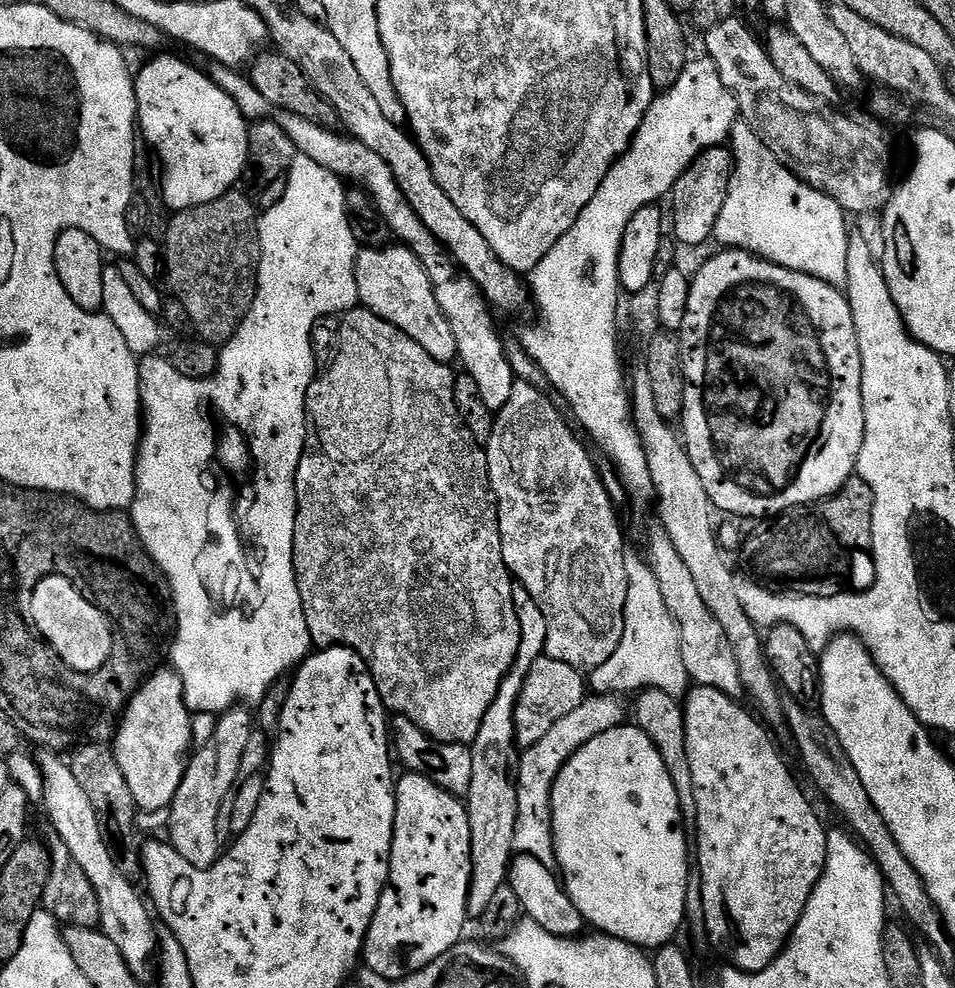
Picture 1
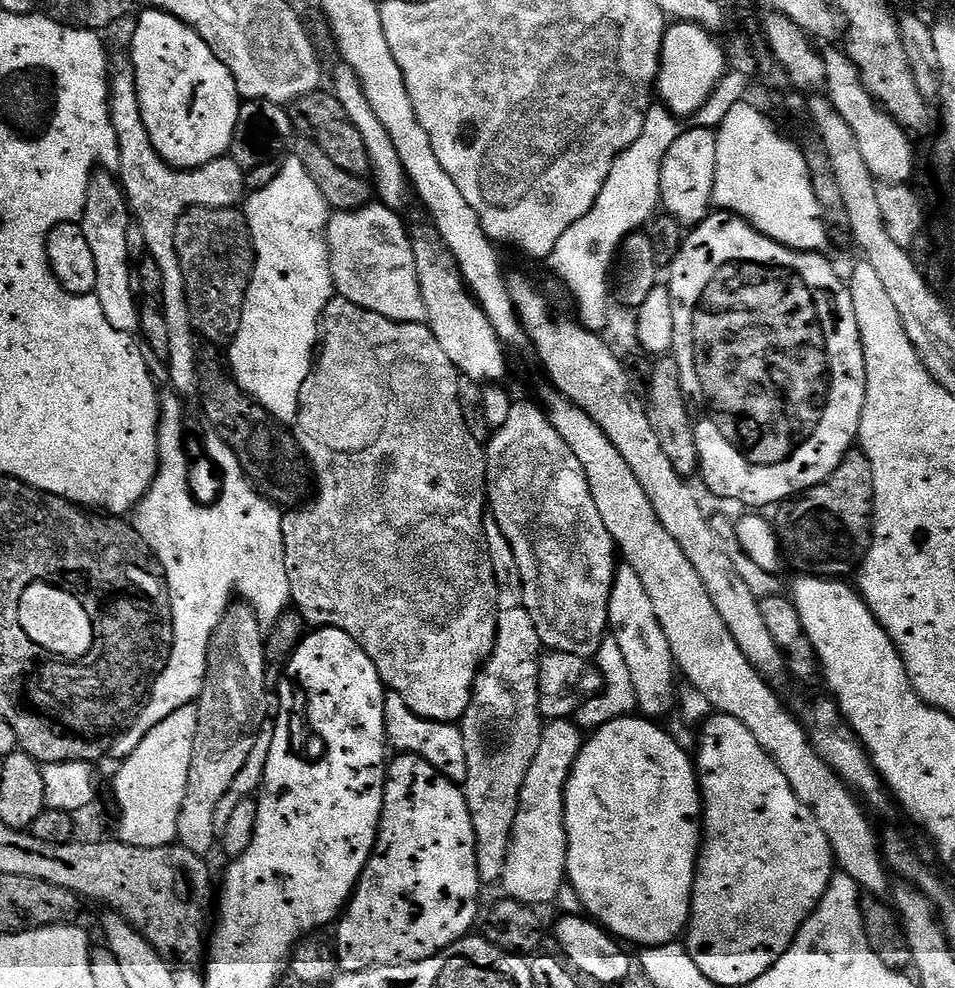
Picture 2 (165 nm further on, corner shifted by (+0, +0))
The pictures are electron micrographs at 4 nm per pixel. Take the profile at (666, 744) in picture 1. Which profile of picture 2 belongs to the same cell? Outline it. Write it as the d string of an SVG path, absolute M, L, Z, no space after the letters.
M625 564L616 569L608 603L608 621L613 637L616 636L615 645L622 650L622 656L630 671L639 713L647 719L662 720L662 717L675 711L678 702L678 687L676 688L674 682L675 660L668 637L656 616L652 599L636 570Z

